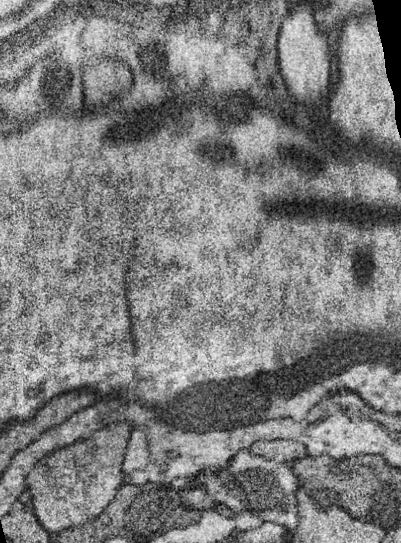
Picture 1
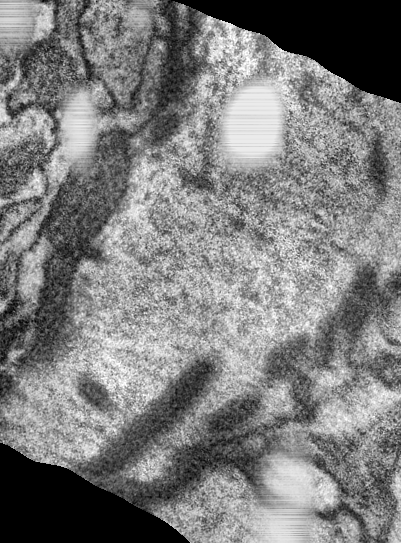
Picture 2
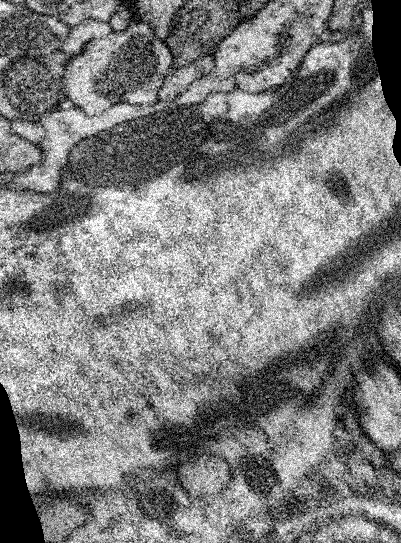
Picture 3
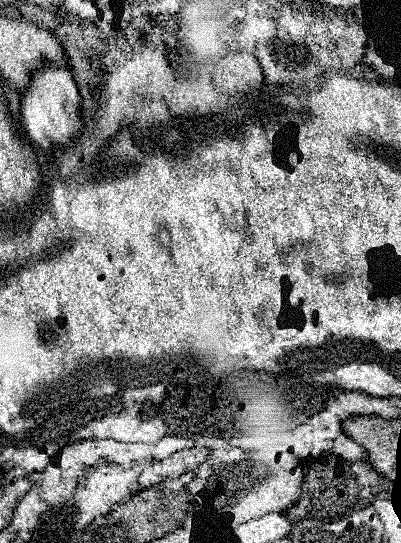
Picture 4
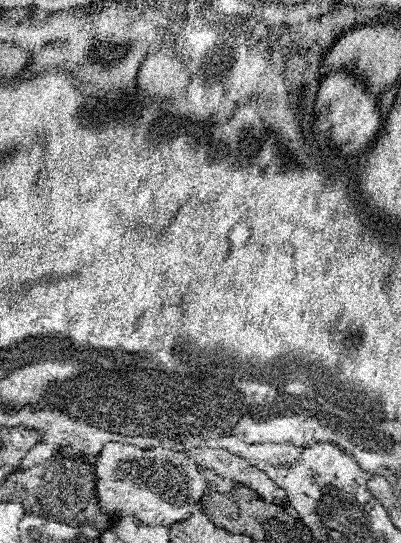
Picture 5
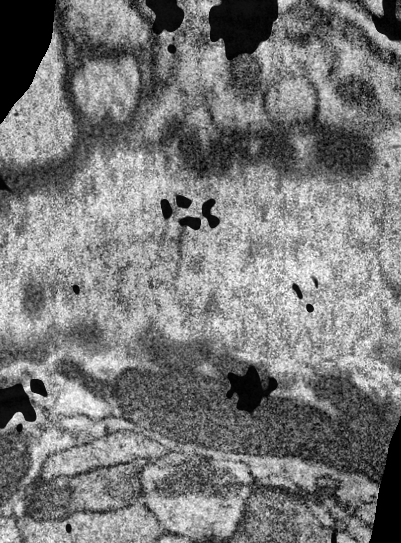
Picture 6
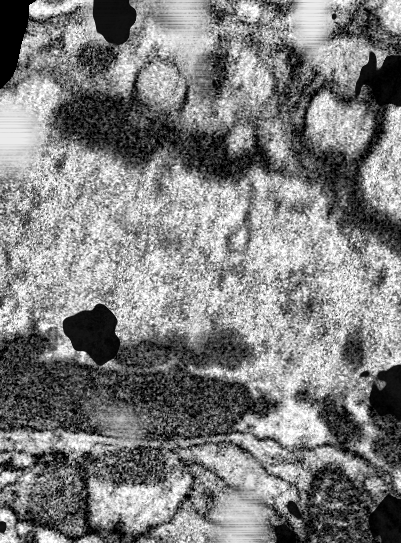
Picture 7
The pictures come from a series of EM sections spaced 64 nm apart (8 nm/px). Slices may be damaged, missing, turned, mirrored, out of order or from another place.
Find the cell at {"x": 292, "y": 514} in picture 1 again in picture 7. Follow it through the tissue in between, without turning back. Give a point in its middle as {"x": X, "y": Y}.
{"x": 128, "y": 490}

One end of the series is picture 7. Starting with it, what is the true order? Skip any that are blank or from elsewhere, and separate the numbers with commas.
7, 6, 5, 4, 3, 2, 1

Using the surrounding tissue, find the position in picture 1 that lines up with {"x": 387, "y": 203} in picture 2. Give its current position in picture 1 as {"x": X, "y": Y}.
{"x": 30, "y": 171}

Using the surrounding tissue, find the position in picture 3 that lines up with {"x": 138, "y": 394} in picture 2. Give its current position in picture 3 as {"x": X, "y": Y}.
{"x": 332, "y": 233}

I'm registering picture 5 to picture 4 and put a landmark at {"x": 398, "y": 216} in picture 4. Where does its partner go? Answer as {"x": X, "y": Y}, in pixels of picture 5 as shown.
{"x": 2, "y": 216}

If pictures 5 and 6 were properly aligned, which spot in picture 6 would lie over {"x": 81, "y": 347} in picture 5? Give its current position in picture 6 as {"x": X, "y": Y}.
{"x": 293, "y": 378}

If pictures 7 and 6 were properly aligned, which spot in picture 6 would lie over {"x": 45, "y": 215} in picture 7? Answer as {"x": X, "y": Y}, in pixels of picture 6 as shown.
{"x": 365, "y": 261}

